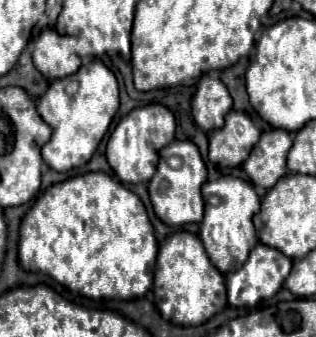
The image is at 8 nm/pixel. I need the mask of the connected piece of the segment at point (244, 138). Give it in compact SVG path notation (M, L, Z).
M231 110L225 116L225 126L209 134L209 160L219 166L241 166L251 148L257 144L261 132L243 112Z

